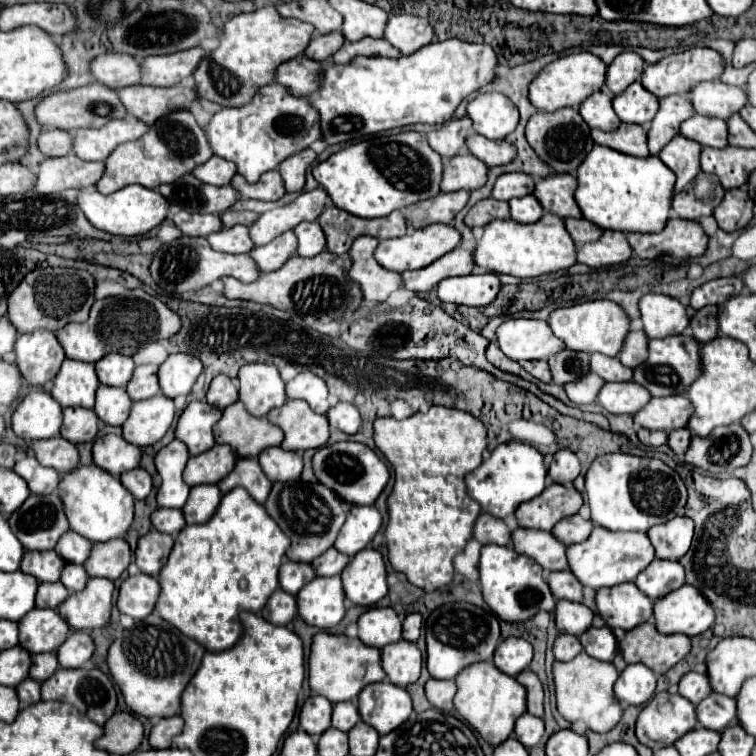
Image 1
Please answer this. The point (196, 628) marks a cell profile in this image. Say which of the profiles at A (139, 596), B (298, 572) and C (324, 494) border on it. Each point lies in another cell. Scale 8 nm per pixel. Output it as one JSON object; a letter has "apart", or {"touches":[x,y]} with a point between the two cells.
{"A":{"touches":[159,593]},"B":{"touches":[278,573]},"C":{"touches":[279,528]}}

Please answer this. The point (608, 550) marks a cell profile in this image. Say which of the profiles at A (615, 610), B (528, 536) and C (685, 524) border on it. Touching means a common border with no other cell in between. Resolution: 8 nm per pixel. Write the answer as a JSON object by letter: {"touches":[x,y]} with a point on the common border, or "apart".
{"A":{"touches":[614,585]},"B":{"touches":[566,556]},"C":{"touches":[651,544]}}

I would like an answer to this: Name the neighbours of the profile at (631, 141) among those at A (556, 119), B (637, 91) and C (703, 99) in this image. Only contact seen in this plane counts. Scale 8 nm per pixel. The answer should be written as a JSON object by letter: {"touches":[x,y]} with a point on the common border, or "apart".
{"A":{"touches":[591,137]},"B":{"touches":[634,123]},"C":"apart"}

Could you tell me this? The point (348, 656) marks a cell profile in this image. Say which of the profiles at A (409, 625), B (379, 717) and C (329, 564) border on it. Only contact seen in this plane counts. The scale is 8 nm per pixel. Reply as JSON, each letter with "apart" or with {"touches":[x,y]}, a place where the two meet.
{"A":"apart","B":{"touches":[367,685]},"C":"apart"}

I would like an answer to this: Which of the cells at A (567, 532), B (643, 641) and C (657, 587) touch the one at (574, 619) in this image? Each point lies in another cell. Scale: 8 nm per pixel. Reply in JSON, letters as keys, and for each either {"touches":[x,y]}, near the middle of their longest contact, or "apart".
{"A":"apart","B":"apart","C":"apart"}

